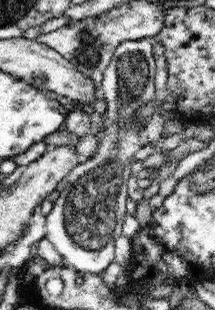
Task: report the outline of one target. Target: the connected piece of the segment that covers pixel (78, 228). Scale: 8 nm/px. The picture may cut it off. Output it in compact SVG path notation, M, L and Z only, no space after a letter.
M148 38L129 40L115 49L110 65L104 70L101 86L107 103L101 131L103 139L98 143L95 156L78 164L66 177L68 184L46 217L45 238L74 271L101 274L115 261L114 243L122 235L122 221L126 217L127 177L131 173L133 155L146 145L144 132L135 123L135 111L155 97L156 58L152 44Z

